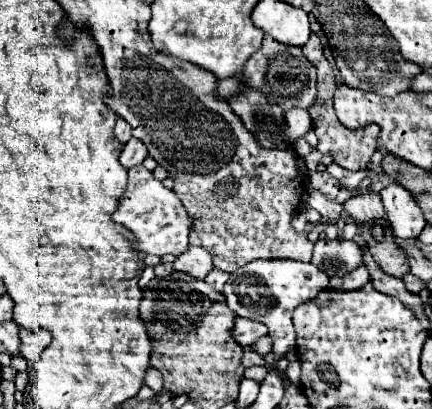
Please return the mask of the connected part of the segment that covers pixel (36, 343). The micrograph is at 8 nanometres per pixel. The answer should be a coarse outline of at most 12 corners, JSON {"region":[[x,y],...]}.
{"region":[[19,331],[19,351],[37,361],[51,343],[49,331]]}

